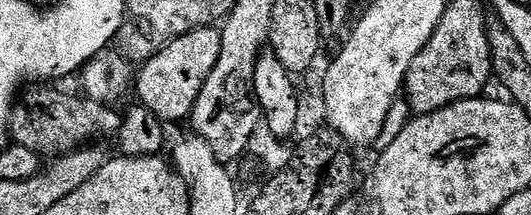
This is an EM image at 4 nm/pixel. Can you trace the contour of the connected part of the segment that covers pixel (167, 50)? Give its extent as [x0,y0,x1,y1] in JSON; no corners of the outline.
[137,27,221,122]

